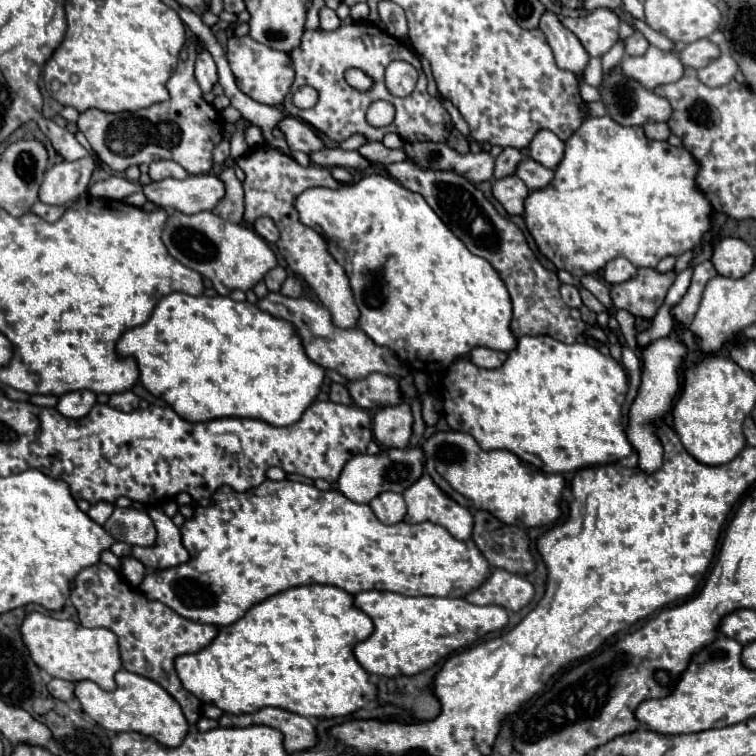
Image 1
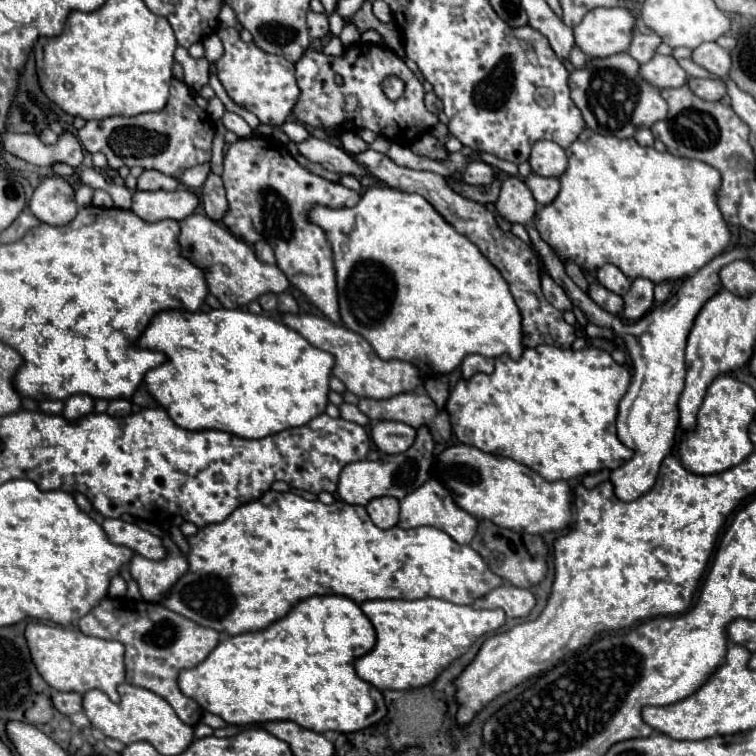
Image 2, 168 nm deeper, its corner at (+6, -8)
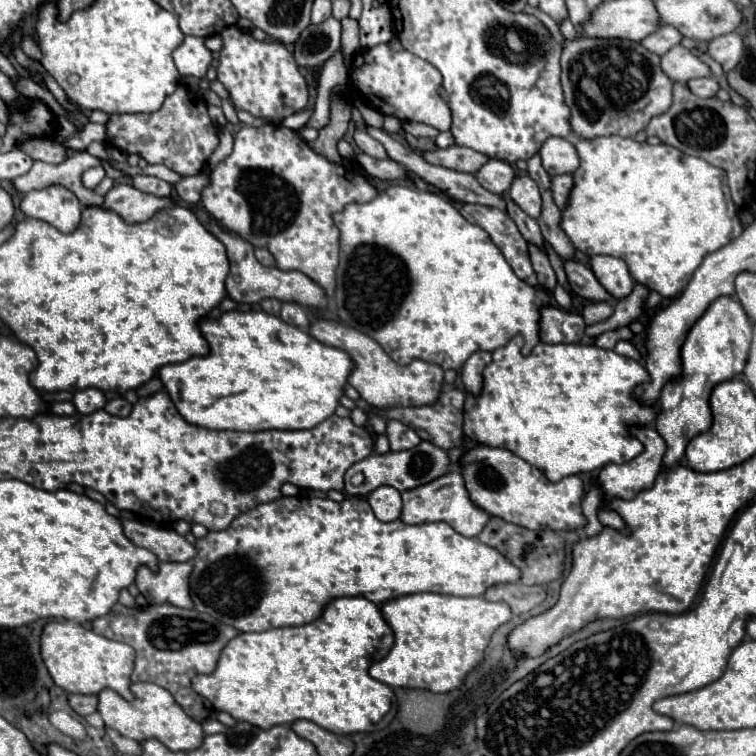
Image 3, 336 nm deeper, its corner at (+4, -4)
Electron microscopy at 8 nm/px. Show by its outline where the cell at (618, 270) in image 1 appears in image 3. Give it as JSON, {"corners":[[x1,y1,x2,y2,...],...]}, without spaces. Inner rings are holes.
{"corners":[[595,255,591,257,591,269,599,283,615,297,627,297,633,289,633,277,627,271,627,265,623,259,609,257,609,255]]}

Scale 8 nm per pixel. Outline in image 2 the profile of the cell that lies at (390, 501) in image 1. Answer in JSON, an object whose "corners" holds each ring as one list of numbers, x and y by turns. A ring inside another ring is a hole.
{"corners":[[377,497,369,501,365,509,379,529,391,529,399,521,399,501,395,497]]}

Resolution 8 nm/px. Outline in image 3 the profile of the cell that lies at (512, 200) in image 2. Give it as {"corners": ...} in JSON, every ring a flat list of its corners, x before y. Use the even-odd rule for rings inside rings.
{"corners":[[517,175,507,191,507,195,533,219,541,213,541,195,537,183,529,175]]}

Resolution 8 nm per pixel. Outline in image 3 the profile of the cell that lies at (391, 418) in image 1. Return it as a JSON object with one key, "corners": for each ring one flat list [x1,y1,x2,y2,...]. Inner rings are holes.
{"corners":[[387,421,387,431,385,431,391,451,403,451,403,449,413,449,415,445,419,445,419,435,403,425,401,421]]}

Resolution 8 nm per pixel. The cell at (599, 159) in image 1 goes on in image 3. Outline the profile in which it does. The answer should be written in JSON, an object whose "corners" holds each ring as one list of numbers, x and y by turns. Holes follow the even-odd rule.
{"corners":[[617,135,579,139,575,143,581,165,573,173,573,189,561,211,561,229,577,251,585,255,611,255,627,263,631,277,663,297,681,293,707,253,713,253,741,235,743,227,729,195,723,169,699,157,681,153,671,145,637,143]]}

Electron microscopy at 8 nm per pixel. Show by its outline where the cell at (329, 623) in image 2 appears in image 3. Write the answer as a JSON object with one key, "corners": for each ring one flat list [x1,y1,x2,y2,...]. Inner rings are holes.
{"corners":[[337,597,323,607,323,613,307,625,279,627,261,633,239,633,231,639,217,661,217,667,209,675,195,675,191,687,211,701,217,711,225,711,237,721,247,721,255,727,269,729,273,725,291,725,297,719,313,721,325,731,337,735,375,731,389,725,395,713,395,697,391,687,369,677,371,661,377,655,379,641,383,637,383,655,393,645,393,631,381,617,375,603,365,597]]}

